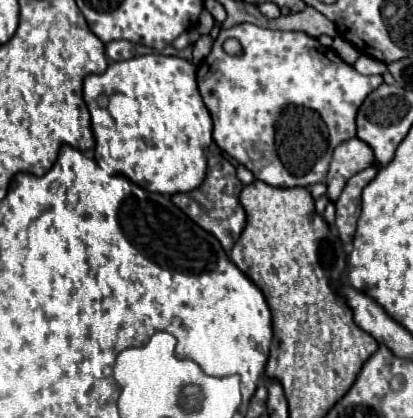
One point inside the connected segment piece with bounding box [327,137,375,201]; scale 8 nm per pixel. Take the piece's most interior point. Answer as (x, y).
(353, 156)

